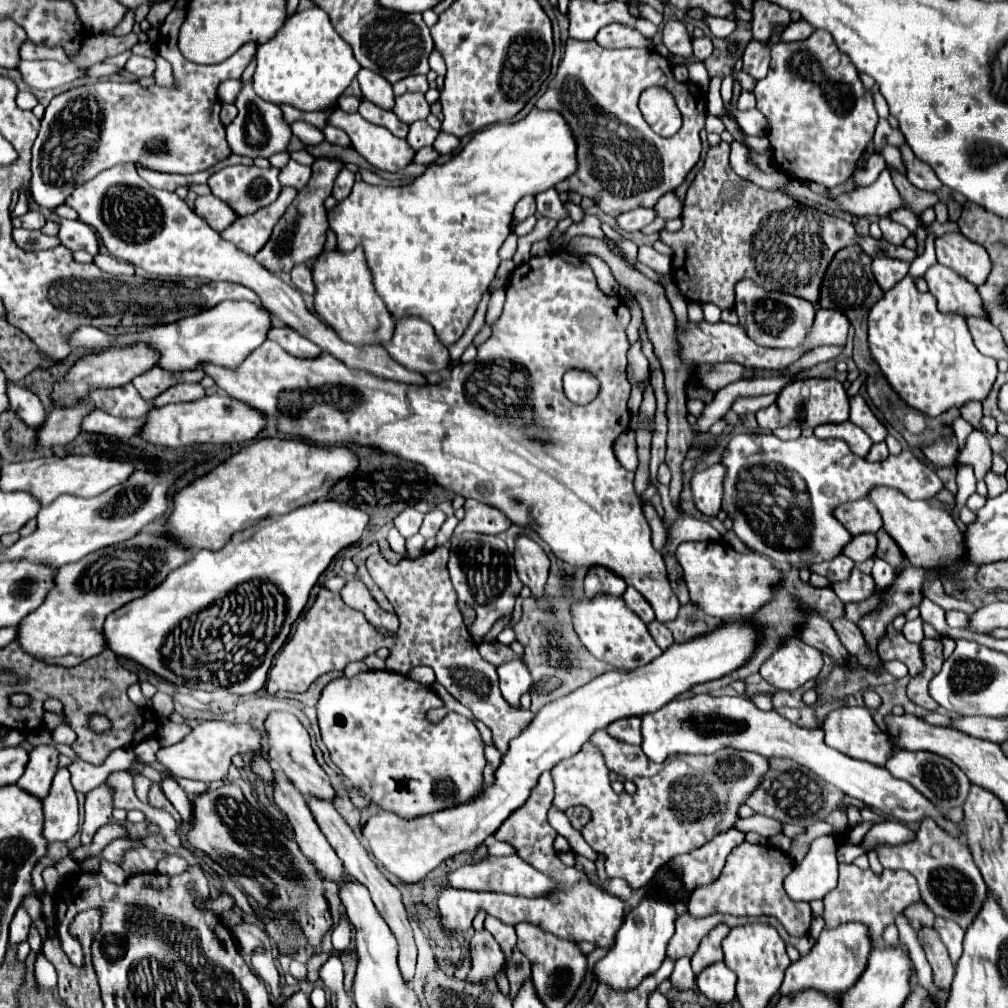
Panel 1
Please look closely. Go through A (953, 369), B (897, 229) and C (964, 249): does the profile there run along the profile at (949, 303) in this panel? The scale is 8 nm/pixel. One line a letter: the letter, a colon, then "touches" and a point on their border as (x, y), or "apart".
A: touches (940, 310)
B: apart
C: touches (957, 274)

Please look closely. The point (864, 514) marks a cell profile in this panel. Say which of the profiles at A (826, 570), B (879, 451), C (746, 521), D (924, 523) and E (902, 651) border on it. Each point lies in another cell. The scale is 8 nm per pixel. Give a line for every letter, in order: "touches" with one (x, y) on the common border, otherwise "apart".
A: apart
B: apart
C: touches (838, 519)
D: touches (877, 510)
E: apart

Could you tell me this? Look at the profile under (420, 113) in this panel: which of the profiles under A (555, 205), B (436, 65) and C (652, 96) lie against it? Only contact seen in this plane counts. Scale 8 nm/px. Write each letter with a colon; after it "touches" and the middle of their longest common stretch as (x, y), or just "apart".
A: apart
B: apart
C: apart

